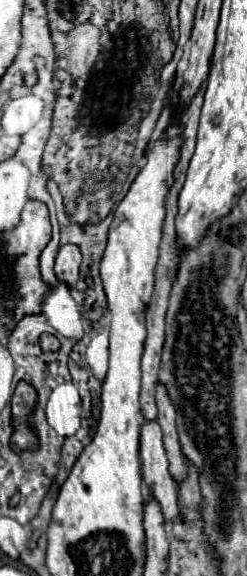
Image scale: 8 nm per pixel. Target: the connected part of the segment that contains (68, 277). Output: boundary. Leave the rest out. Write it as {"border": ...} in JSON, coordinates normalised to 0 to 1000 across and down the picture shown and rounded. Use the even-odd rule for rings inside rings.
{"border":[[[271,424],[239,431],[239,444],[223,451],[223,476],[247,490],[304,497],[320,483],[320,462],[328,462],[328,434],[304,424]]]}

